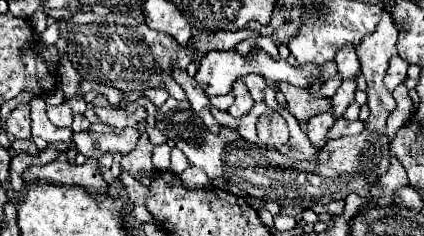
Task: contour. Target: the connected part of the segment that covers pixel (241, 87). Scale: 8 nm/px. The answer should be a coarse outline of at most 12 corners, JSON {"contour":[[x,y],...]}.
{"contour":[[241,78],[233,82],[235,102],[227,112],[233,116],[249,112],[255,104]]}

